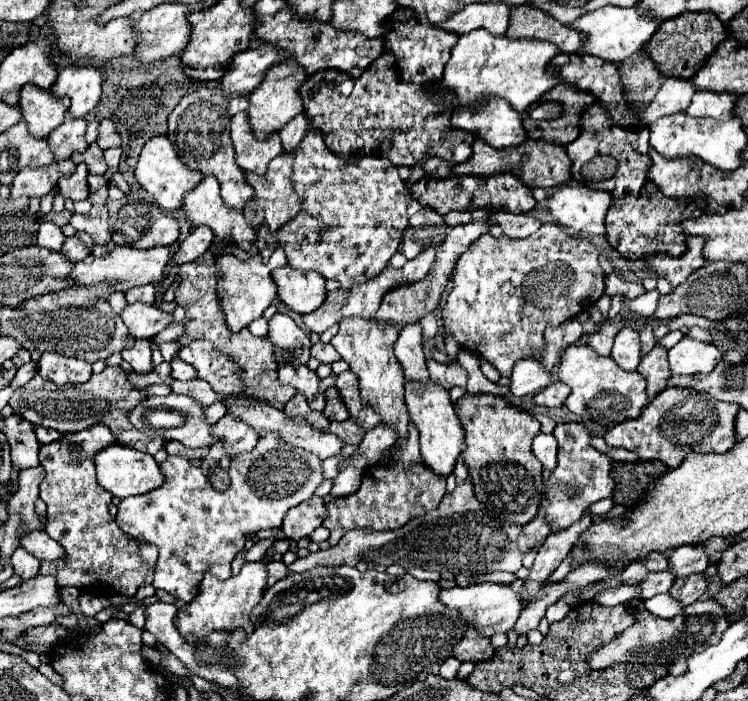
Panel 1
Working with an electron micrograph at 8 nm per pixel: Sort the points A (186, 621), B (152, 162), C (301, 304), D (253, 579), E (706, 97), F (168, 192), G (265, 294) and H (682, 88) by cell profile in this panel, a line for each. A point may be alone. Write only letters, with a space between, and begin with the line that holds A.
A D
B F
C
E
G
H

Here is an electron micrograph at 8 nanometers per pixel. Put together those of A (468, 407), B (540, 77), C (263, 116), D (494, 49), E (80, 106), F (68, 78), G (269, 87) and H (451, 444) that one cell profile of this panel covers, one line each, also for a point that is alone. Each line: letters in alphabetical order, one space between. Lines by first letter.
A
B D
C G
E F
H

